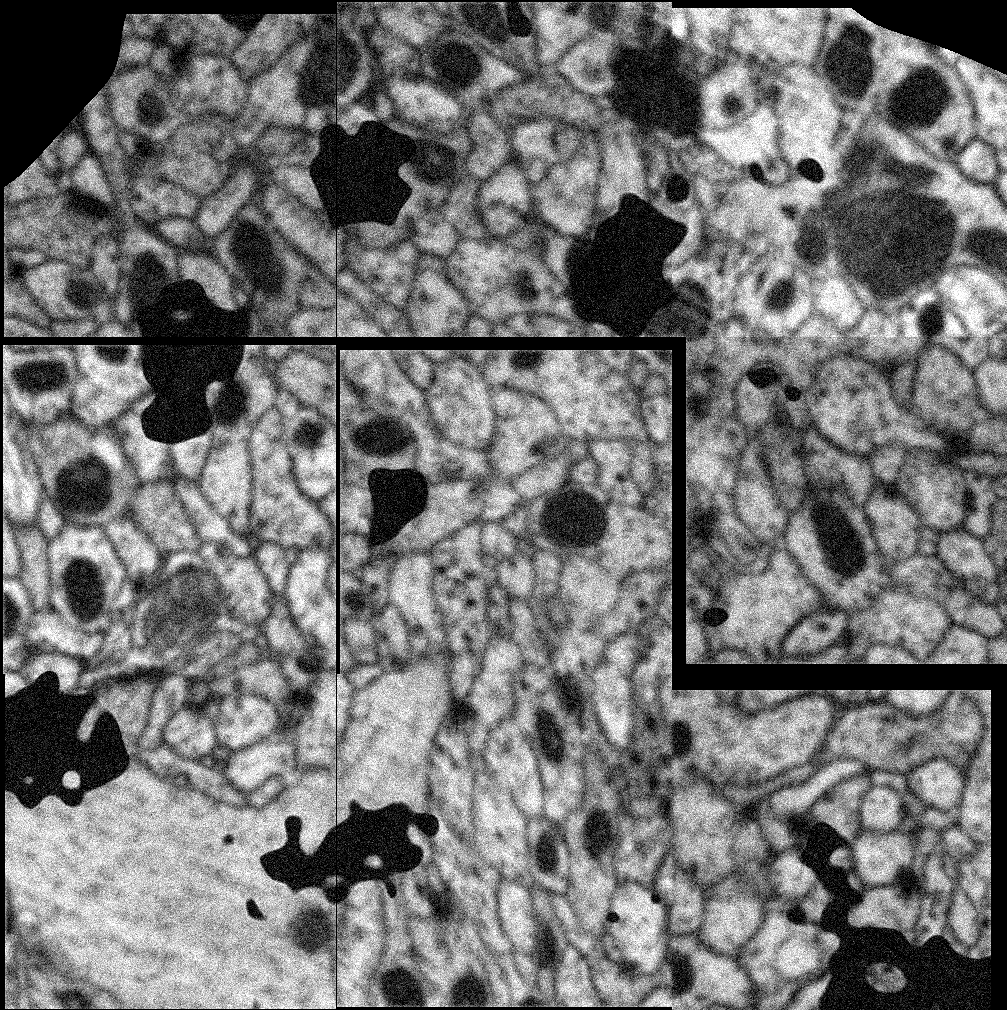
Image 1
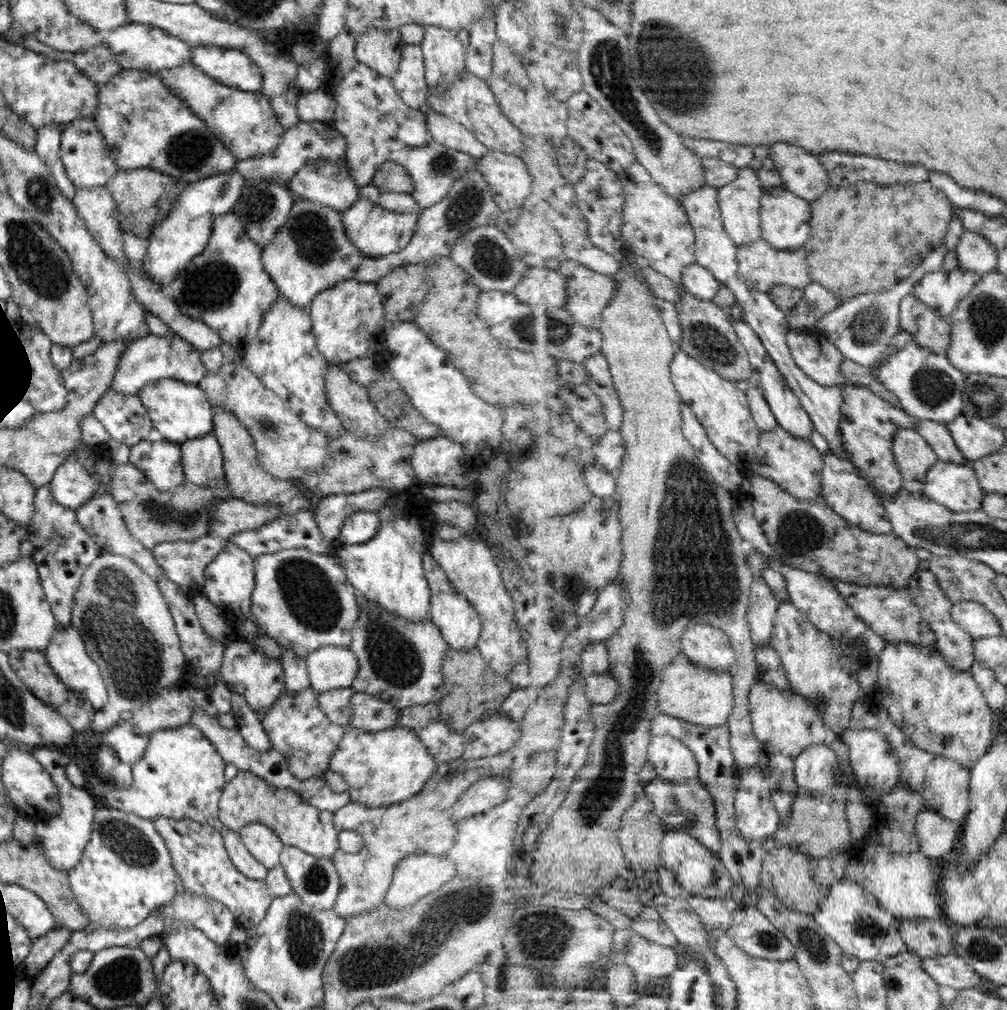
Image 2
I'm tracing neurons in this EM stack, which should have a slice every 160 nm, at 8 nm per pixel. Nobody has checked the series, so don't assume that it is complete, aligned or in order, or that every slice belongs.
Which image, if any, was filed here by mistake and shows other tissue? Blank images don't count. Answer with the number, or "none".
none

